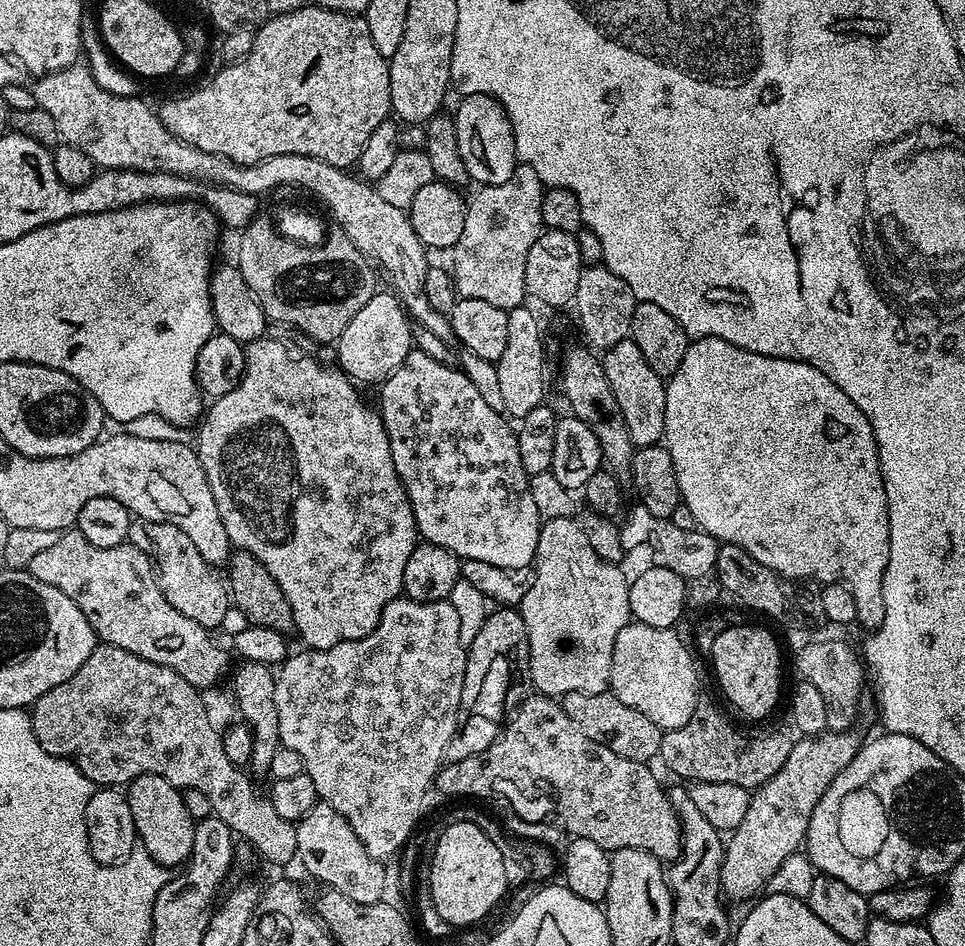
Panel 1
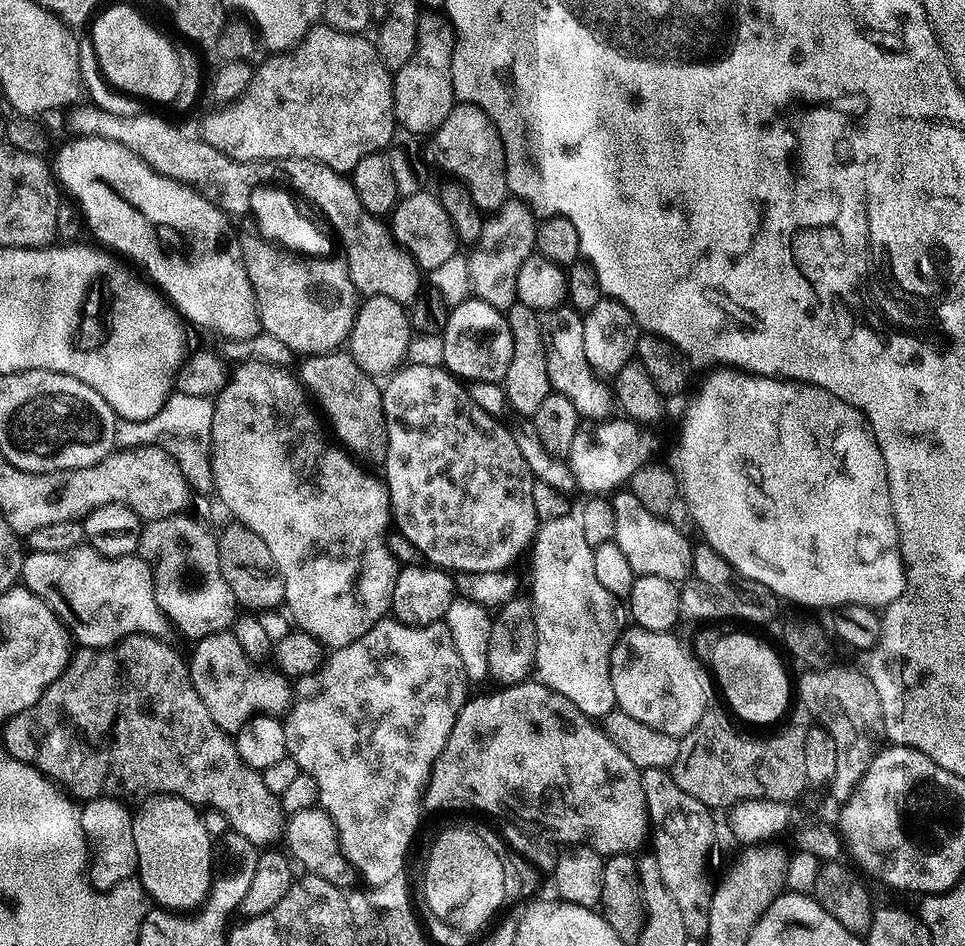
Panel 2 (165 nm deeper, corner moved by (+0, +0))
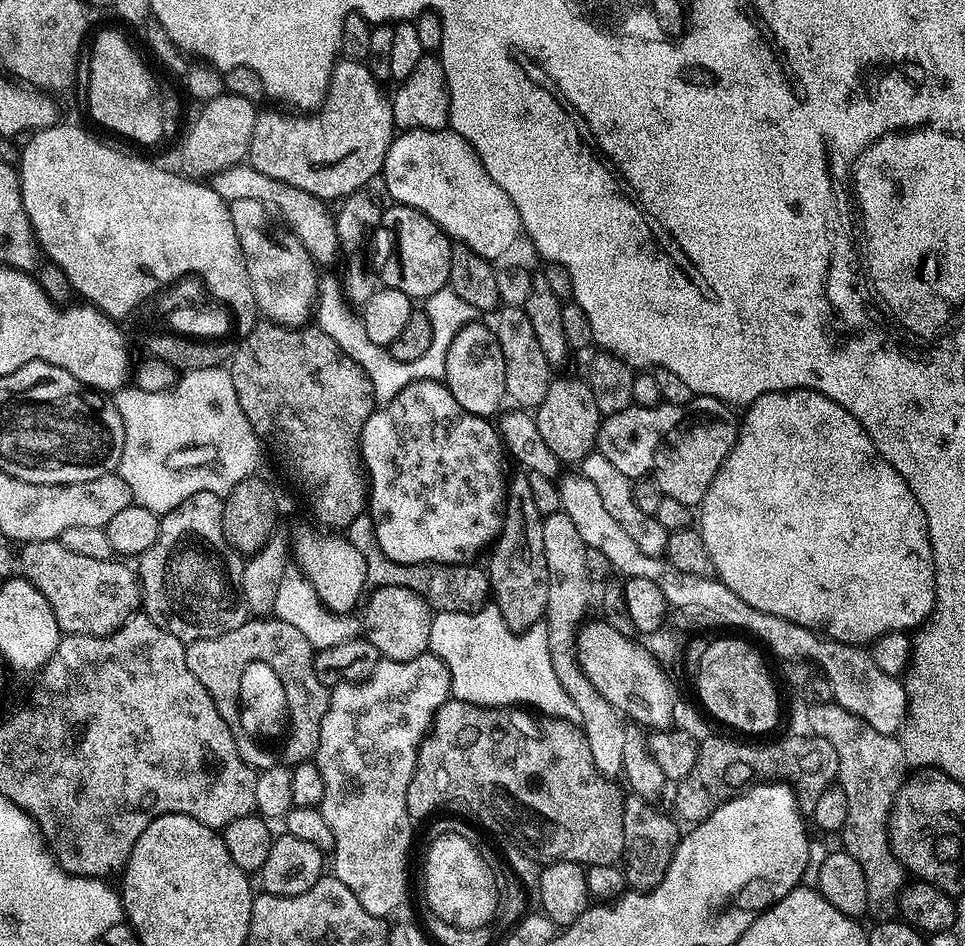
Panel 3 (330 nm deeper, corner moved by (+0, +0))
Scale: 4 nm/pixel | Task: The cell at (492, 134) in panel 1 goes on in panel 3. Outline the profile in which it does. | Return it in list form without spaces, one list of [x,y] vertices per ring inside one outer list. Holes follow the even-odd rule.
[[[421,128],[401,131],[384,155],[382,181],[389,201],[425,212],[455,243],[470,246],[470,250],[474,250],[474,254],[482,254],[482,258],[499,261],[499,256],[506,255],[515,246],[516,239],[521,239],[522,229],[514,202],[510,202],[510,198],[506,198],[506,190],[502,190],[502,186],[498,186],[498,182],[486,174],[486,166],[482,166],[470,142],[454,131],[435,132]]]

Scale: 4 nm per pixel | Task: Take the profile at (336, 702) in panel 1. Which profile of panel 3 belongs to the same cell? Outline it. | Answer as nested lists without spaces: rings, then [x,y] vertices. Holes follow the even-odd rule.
[[[425,651],[409,661],[392,661],[379,659],[368,677],[359,682],[341,682],[331,689],[328,698],[328,709],[320,719],[320,737],[314,757],[318,770],[322,770],[322,782],[326,782],[326,790],[322,794],[322,802],[319,810],[322,818],[332,831],[334,853],[336,852],[336,869],[334,875],[346,884],[357,896],[366,910],[378,917],[388,918],[392,911],[404,900],[404,887],[408,884],[408,876],[404,873],[404,867],[408,864],[408,847],[412,844],[412,825],[414,820],[407,812],[406,792],[410,785],[411,776],[415,772],[416,759],[418,758],[420,744],[429,734],[432,721],[436,718],[437,710],[450,699],[452,691],[452,679],[448,668],[439,657],[432,655],[431,651]]]

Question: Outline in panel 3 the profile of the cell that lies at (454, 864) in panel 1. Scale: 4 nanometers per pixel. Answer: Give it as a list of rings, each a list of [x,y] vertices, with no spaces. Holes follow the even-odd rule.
[[[457,830],[434,837],[424,856],[423,903],[434,910],[442,922],[450,922],[450,926],[483,928],[495,921],[496,872],[487,864],[480,848]]]

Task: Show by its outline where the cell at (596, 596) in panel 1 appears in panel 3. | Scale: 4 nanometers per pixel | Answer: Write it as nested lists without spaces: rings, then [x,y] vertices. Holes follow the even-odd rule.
[[[558,511],[543,517],[543,545],[545,547],[546,570],[549,574],[549,600],[546,613],[548,629],[548,649],[550,662],[554,666],[554,674],[558,674],[558,682],[562,682],[562,690],[570,694],[570,702],[580,715],[578,724],[584,737],[590,742],[590,754],[594,754],[596,771],[601,775],[616,778],[623,773],[624,759],[622,750],[626,746],[629,733],[624,729],[625,717],[594,686],[590,686],[590,678],[582,674],[582,666],[576,657],[576,633],[585,623],[588,612],[588,588],[590,581],[586,572],[586,548],[579,536],[574,522],[566,518],[564,512]]]

